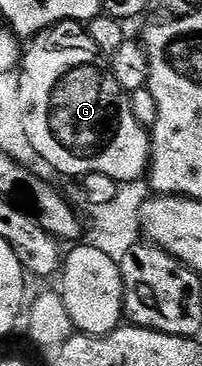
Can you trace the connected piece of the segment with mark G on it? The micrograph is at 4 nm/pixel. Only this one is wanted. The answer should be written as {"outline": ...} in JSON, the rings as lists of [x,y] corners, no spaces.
{"outline":[[[48,32],[38,33],[36,37],[28,42],[27,48],[24,50],[19,66],[19,74],[21,73],[21,82],[17,85],[17,105],[21,108],[21,125],[25,128],[25,137],[29,140],[29,145],[54,169],[57,173],[66,173],[69,177],[80,179],[91,175],[107,175],[111,179],[115,179],[119,183],[125,181],[137,181],[146,176],[149,159],[151,156],[151,137],[147,132],[146,126],[141,125],[129,106],[130,94],[119,87],[119,83],[115,79],[115,75],[107,68],[107,61],[102,54],[98,53],[92,45],[82,43],[82,45],[56,45],[55,42],[49,41],[50,34]]]}

